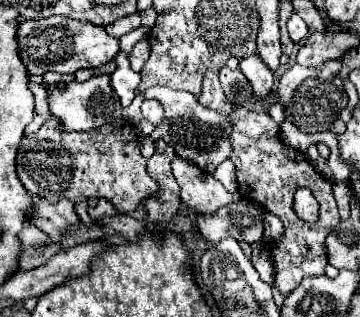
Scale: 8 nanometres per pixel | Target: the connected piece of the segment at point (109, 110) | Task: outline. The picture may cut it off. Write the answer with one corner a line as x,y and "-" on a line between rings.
100,74
92,76
86,82
68,82
62,88
60,86
48,86
48,104
52,114
58,118
62,132
74,132
74,130
98,130
104,124
110,124
122,116
120,100
116,98
116,92
110,86
110,76

